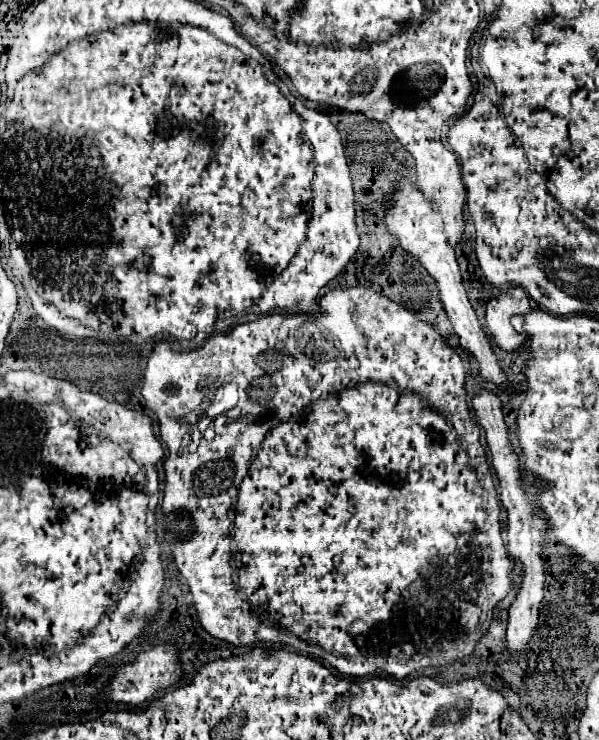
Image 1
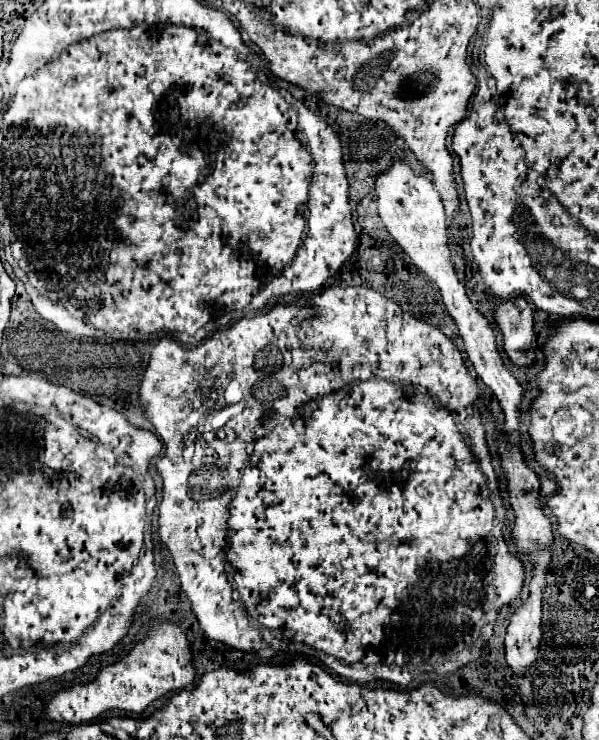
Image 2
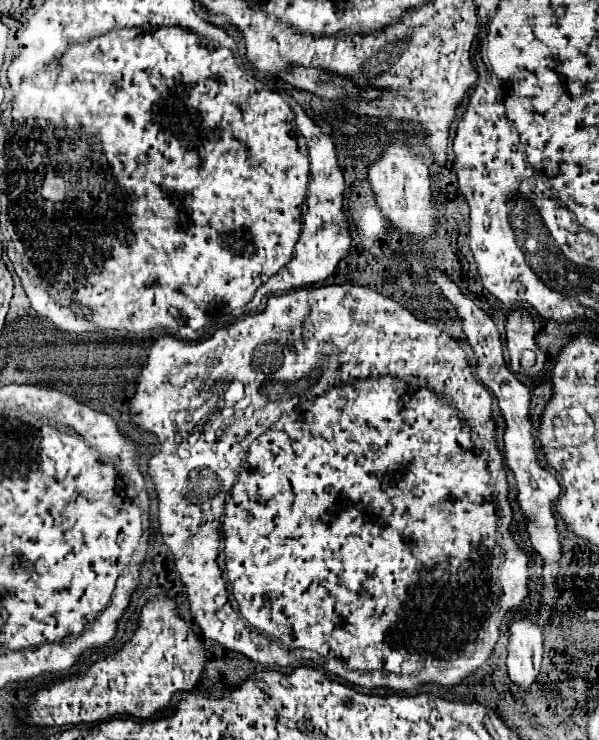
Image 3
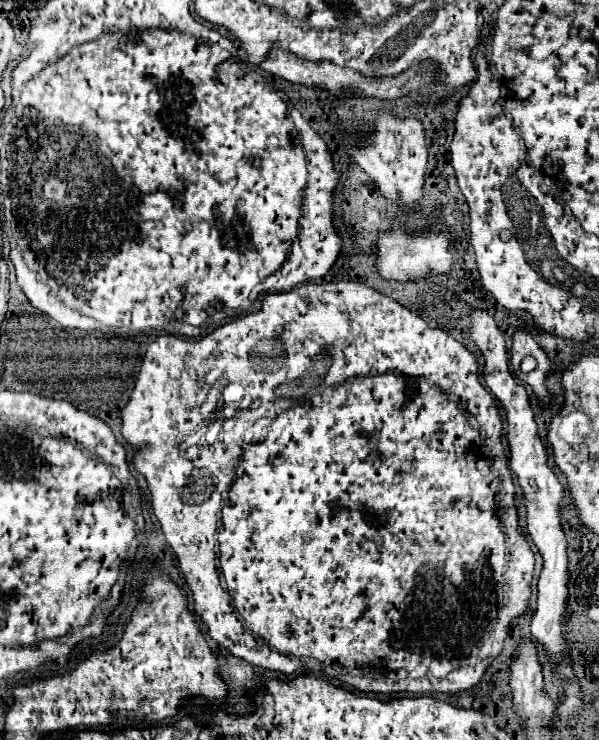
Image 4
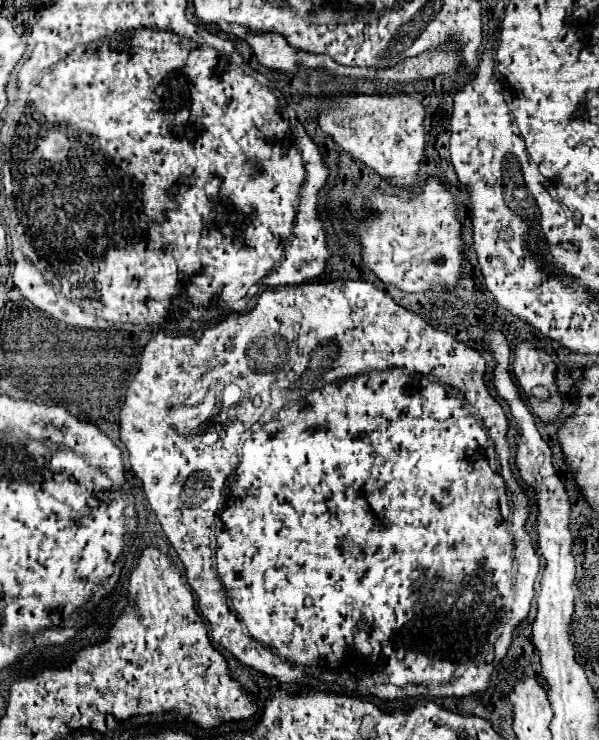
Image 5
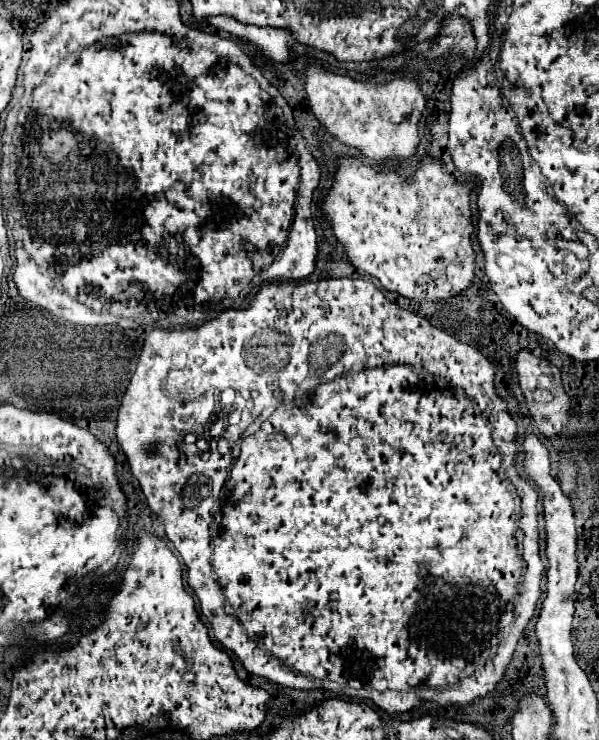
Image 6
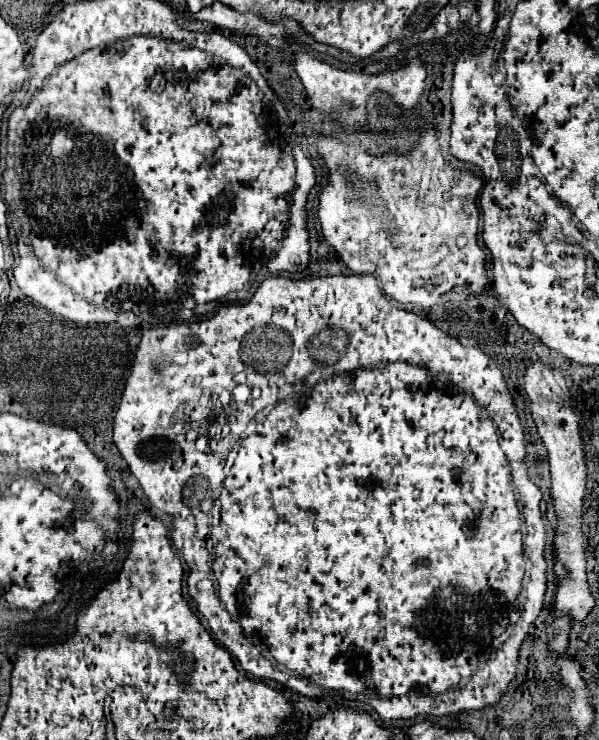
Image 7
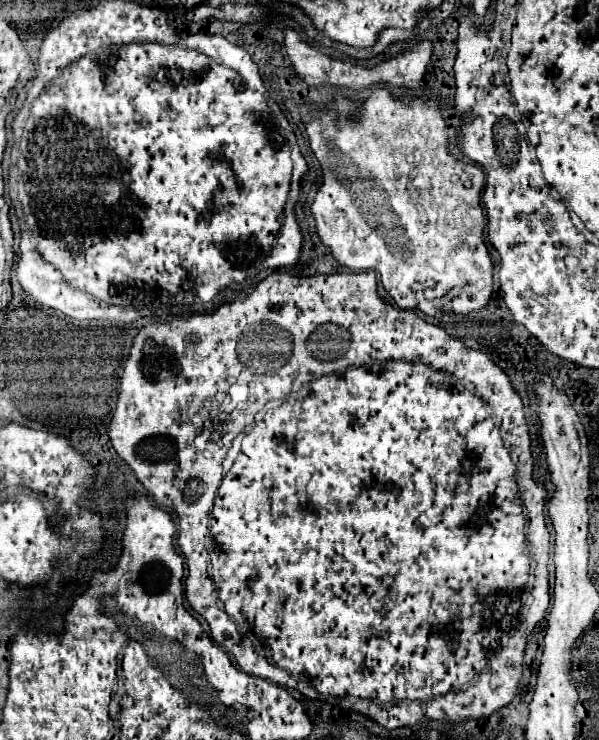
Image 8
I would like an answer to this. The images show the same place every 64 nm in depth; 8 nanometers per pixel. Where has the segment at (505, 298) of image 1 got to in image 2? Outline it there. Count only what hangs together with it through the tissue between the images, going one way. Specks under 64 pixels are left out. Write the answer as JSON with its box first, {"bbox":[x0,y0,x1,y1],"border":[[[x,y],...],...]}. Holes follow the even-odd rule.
{"bbox":[496,298,536,366],"border":[[[512,298],[498,306],[496,326],[504,336],[504,352],[514,366],[532,366],[536,358],[528,358],[534,340],[534,316],[524,298]]]}

